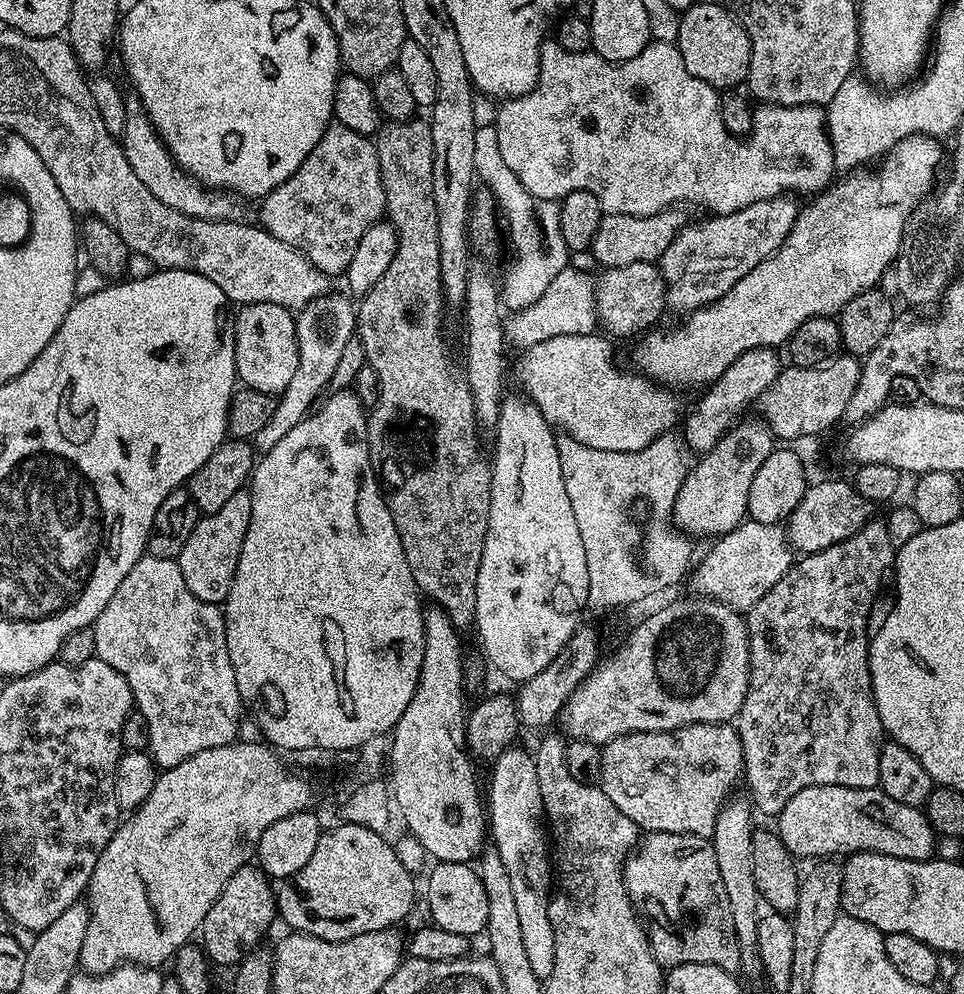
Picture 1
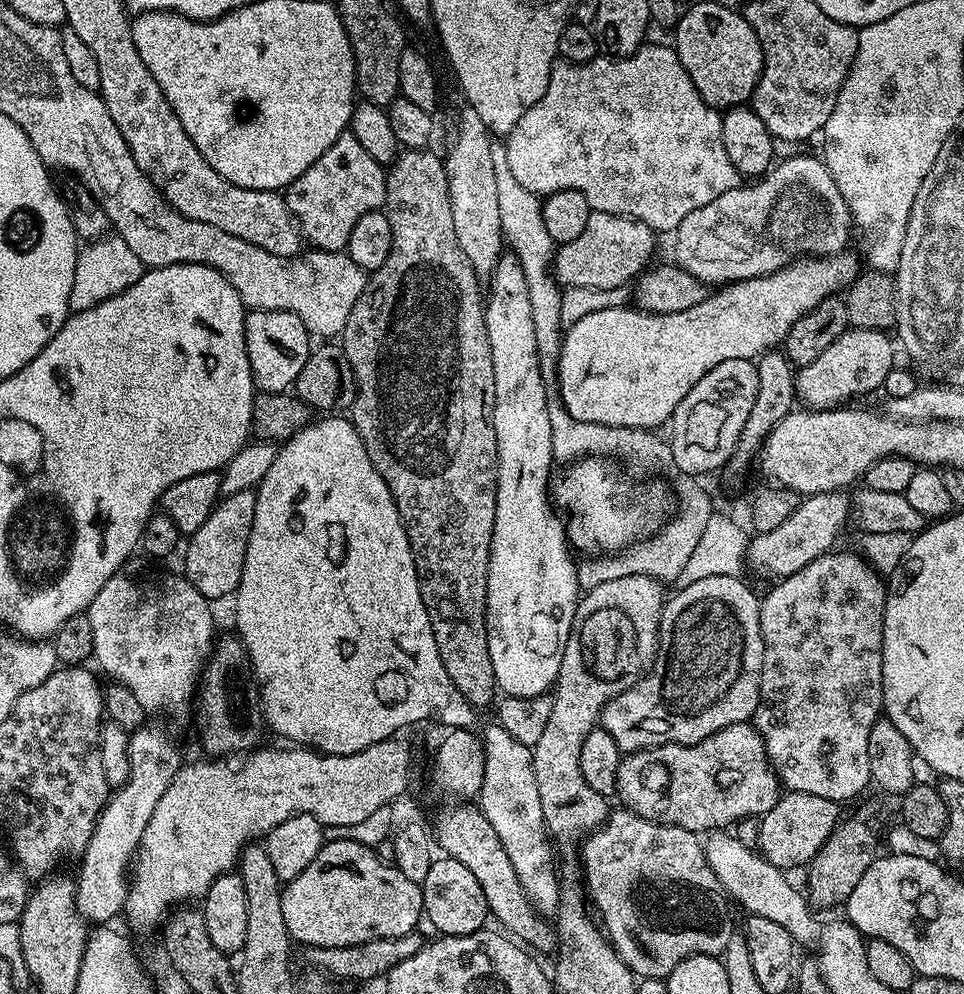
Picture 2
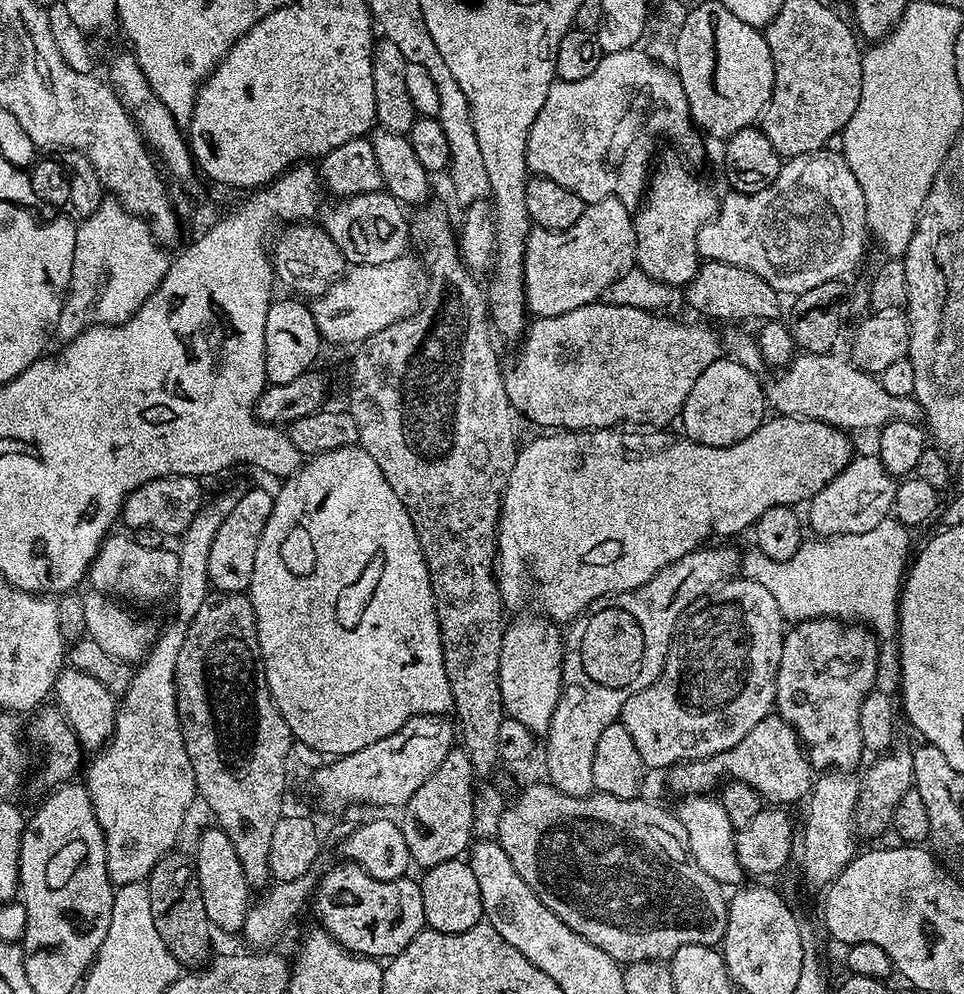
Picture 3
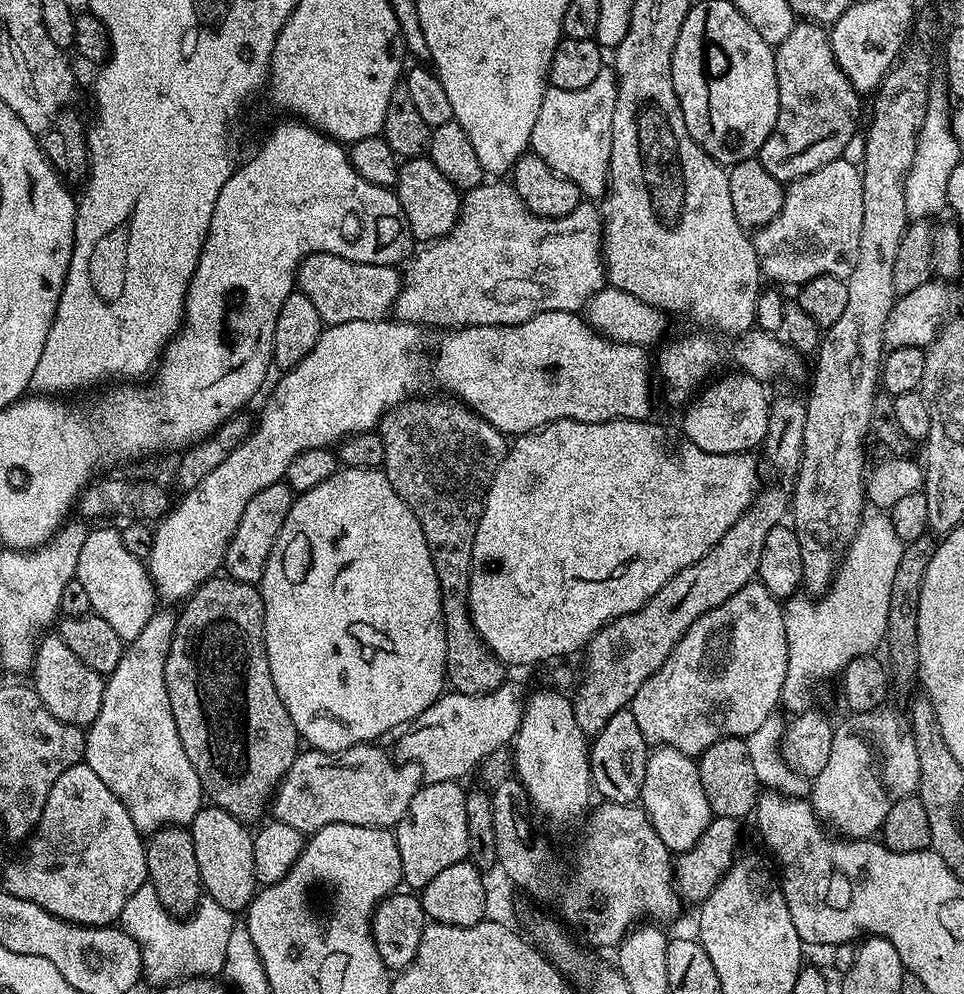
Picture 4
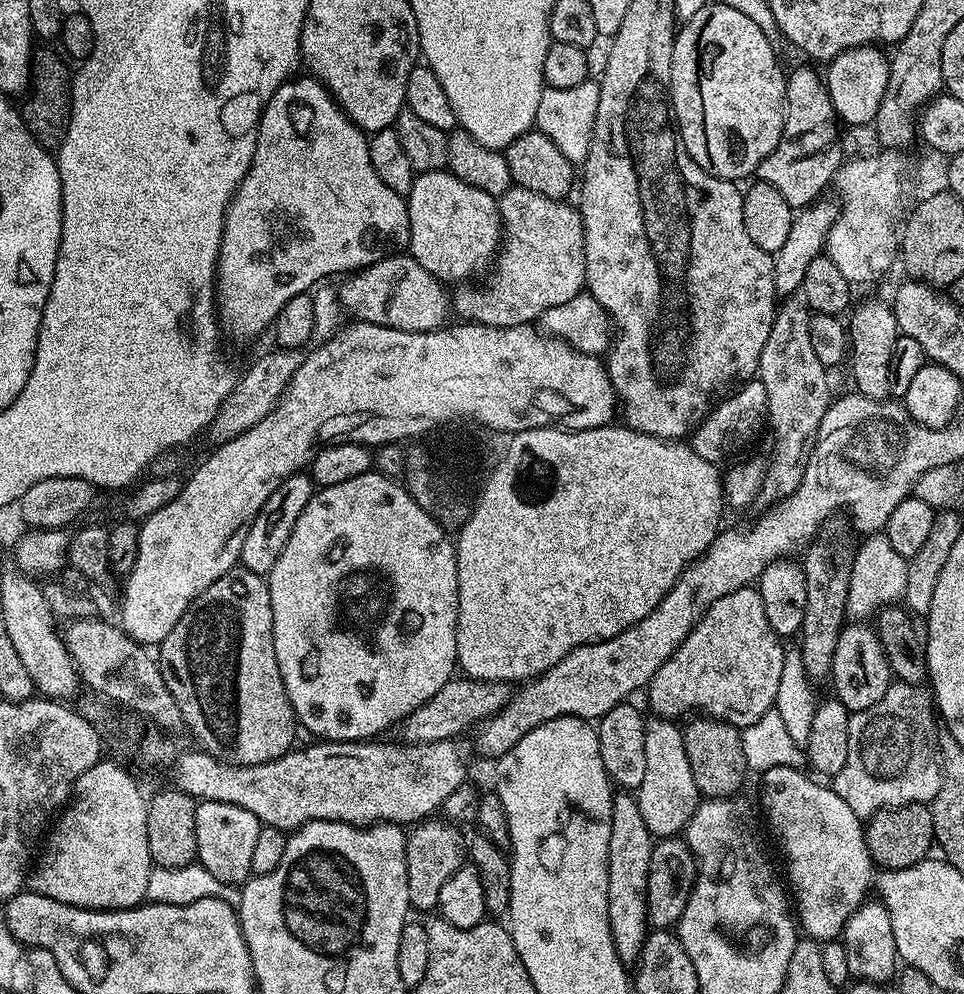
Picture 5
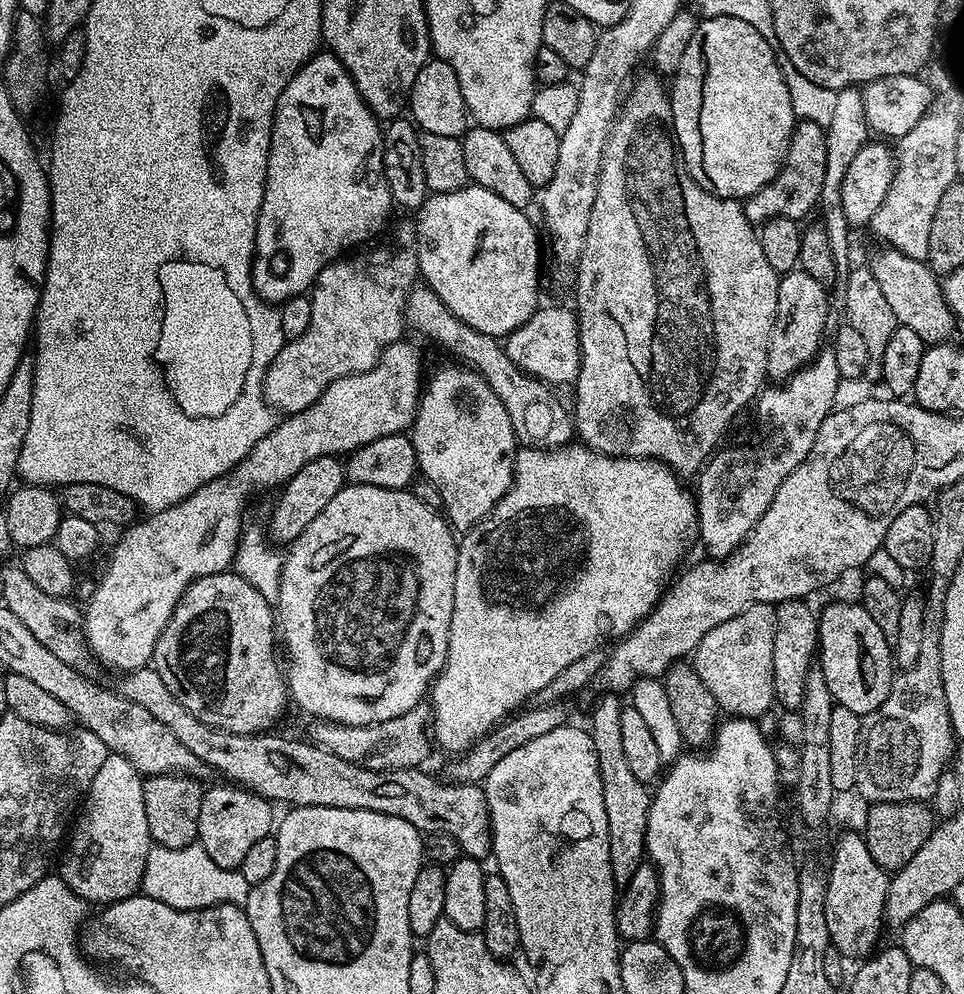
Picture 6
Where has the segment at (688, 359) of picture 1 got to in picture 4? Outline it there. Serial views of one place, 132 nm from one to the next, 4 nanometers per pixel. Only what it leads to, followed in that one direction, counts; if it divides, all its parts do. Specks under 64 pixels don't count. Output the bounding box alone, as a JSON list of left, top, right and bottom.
[432,312,654,438]

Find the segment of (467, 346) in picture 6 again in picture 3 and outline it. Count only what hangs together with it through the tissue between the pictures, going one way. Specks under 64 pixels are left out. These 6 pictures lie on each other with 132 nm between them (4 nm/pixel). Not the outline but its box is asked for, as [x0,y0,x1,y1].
[270,222,346,298]

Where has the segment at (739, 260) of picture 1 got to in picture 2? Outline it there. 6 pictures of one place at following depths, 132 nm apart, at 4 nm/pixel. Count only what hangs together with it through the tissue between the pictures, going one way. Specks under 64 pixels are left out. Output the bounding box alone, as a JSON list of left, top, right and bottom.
[674,155,854,286]

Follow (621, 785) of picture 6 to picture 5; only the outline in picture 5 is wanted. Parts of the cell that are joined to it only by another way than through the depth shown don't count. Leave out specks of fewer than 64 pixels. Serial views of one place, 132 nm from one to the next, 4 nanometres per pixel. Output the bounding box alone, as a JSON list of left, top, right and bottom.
[608,790,654,965]

